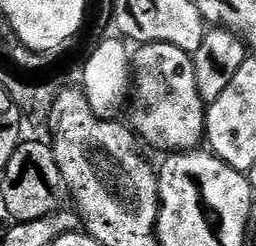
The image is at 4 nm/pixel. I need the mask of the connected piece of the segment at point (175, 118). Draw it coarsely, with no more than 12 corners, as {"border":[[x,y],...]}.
{"border":[[131,54],[127,124],[161,154],[205,140],[192,54]]}

